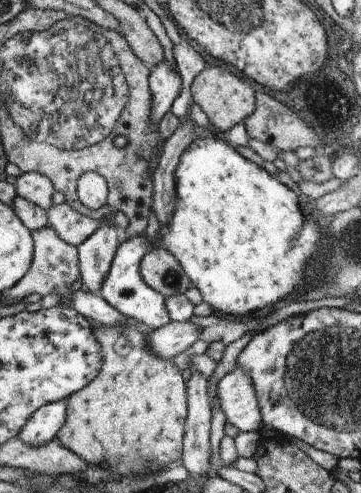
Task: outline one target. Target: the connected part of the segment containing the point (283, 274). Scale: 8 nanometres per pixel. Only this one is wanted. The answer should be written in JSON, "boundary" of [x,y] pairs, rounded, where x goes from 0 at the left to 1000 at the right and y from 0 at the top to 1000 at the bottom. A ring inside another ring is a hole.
{"boundary":[[[543,278],[526,288],[526,294],[510,302],[493,320],[493,331],[482,341],[479,365],[482,396],[488,396],[482,428],[476,428],[476,440],[471,440],[465,456],[440,460],[438,477],[432,477],[432,497],[471,511],[490,525],[490,531],[501,538],[501,544],[526,568],[529,578],[548,586],[560,611],[576,615],[596,635],[643,643],[681,641],[690,639],[695,631],[709,631],[709,627],[726,627],[742,623],[742,619],[753,619],[753,615],[765,615],[770,609],[798,598],[812,582],[834,586],[845,578],[837,560],[842,533],[853,529],[870,505],[881,503],[875,493],[881,495],[878,489],[886,475],[881,473],[881,460],[859,442],[859,430],[834,424],[825,416],[820,396],[806,383],[773,371],[726,339],[693,329],[670,318],[670,314],[659,314],[659,310],[648,306],[643,292],[632,290],[629,294],[620,286],[587,282],[587,278],[582,278],[582,282]]]}

